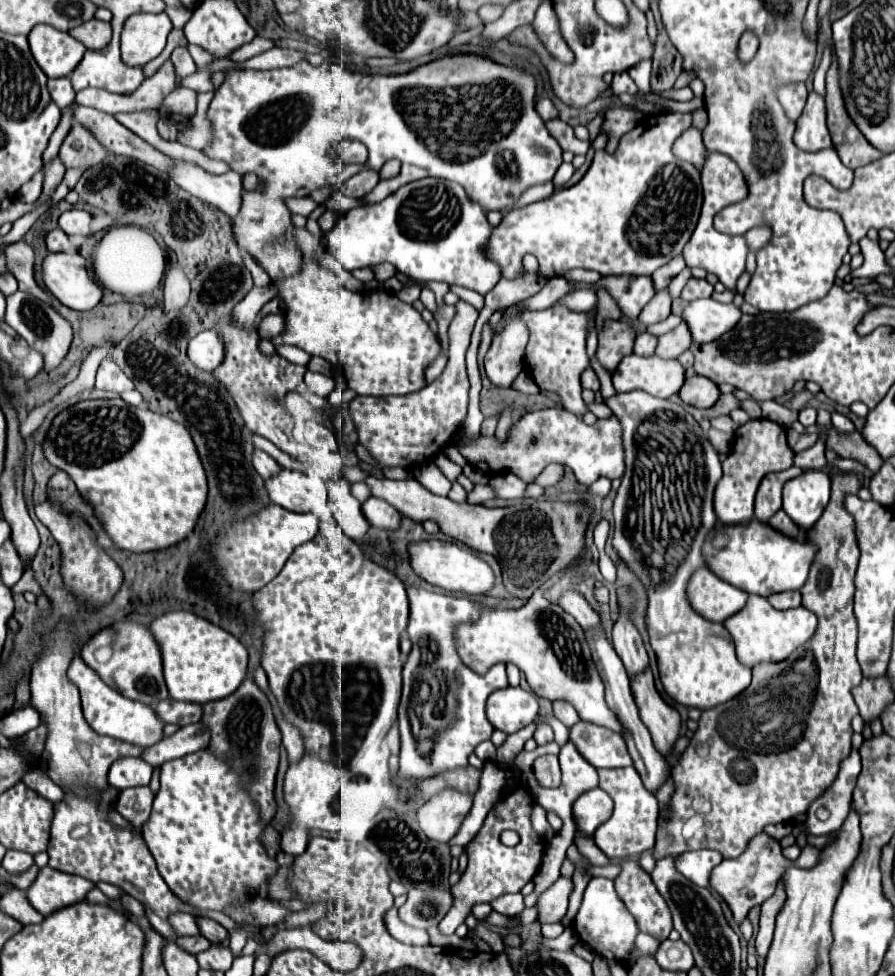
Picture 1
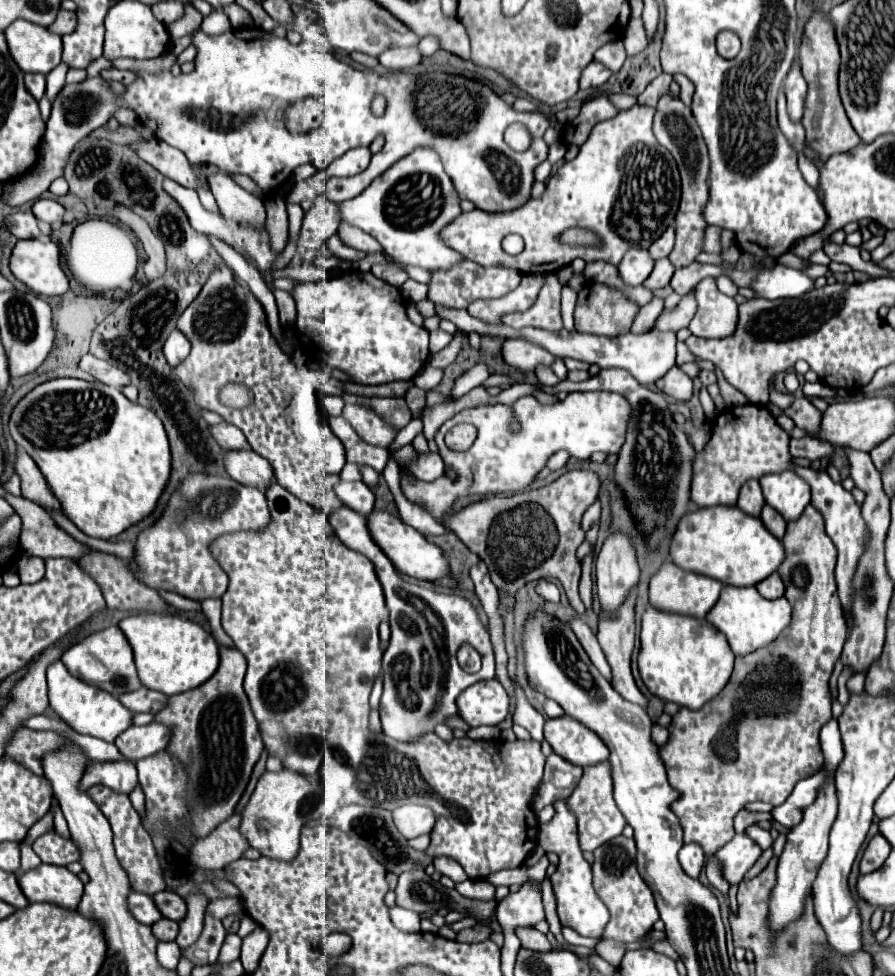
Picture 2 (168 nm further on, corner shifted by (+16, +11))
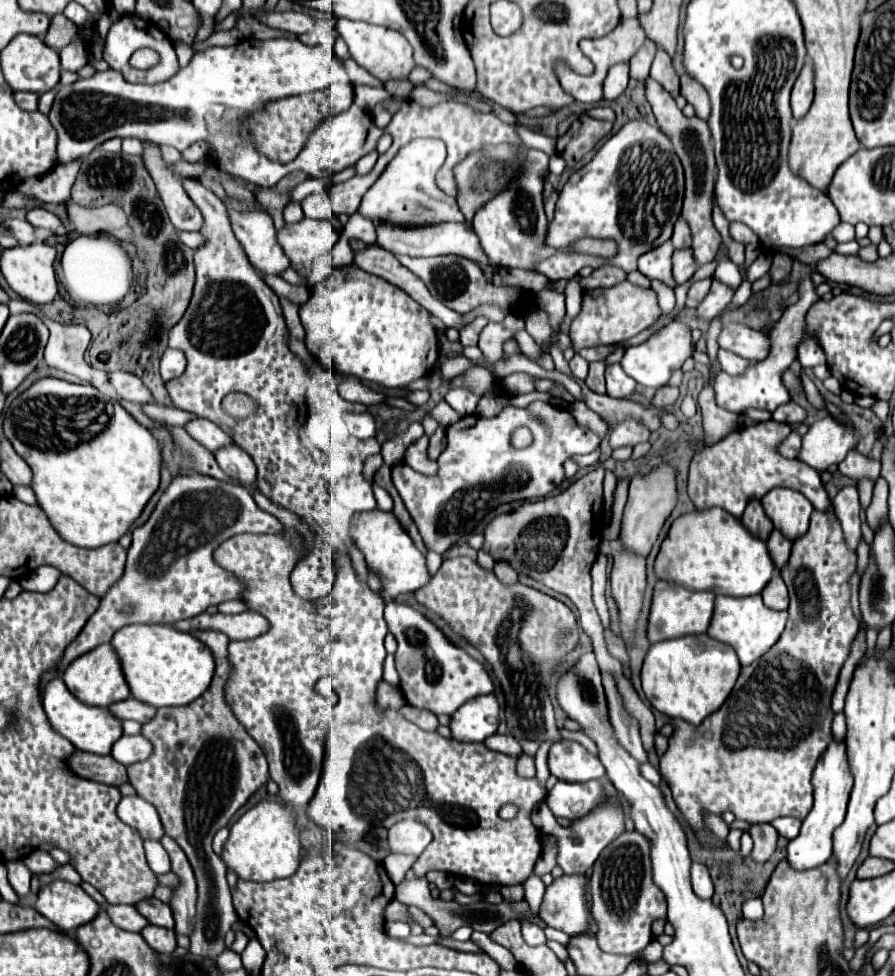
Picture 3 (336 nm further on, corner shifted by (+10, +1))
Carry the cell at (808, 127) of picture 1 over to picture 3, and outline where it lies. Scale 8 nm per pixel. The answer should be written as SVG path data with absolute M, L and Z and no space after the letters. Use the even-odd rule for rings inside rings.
M808 58L792 88L792 112L796 120L810 110L812 98L814 98L814 66L812 60Z

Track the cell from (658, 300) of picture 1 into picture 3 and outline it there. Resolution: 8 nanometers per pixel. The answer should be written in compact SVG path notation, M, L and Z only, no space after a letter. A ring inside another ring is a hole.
M690 248L676 250L672 260L674 260L674 280L676 280L676 284L688 282L698 268L698 264L694 262L694 252Z

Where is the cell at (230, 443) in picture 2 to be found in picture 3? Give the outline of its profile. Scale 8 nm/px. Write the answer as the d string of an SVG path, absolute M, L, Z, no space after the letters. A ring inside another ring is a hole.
M194 418L194 420L190 420L186 426L184 426L184 430L196 440L196 442L202 442L202 446L206 446L208 450L218 450L218 448L222 448L222 446L228 446L228 444L232 444L232 440L230 440L230 436L228 434L224 434L214 422L210 422L210 420L202 420L202 418Z

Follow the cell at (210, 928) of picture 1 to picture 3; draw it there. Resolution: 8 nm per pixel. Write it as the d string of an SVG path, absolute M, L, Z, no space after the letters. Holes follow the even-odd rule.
M146 898L142 902L136 904L138 912L142 916L148 918L150 924L154 926L162 926L162 928L174 928L174 918L172 918L172 910L168 904L156 900L156 898Z

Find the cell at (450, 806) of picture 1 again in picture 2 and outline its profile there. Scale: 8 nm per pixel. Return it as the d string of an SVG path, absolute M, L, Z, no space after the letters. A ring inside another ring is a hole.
M404 804L392 812L398 830L406 838L416 838L420 834L430 834L436 824L436 814L422 804Z

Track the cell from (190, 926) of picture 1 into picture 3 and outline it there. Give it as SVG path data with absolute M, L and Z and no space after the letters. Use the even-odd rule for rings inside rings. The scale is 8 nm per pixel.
M126 904L106 906L106 912L110 914L110 920L114 922L114 926L128 932L140 932L148 924L148 920L134 906L126 906Z

